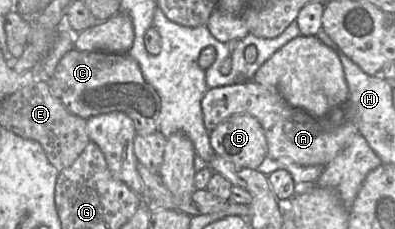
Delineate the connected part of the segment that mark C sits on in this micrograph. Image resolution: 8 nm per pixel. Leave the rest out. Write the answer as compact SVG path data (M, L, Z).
M73 48L62 57L48 85L51 94L70 113L83 119L121 111L132 119L136 134L146 136L158 130L160 97L128 53L83 52Z

